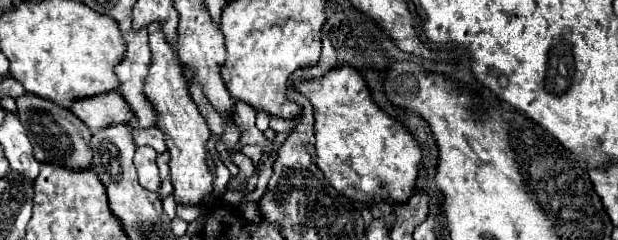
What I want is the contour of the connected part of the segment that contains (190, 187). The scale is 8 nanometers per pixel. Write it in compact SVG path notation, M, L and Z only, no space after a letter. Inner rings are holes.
M159 24L149 26L149 46L151 46L151 66L145 80L145 96L153 102L155 110L159 112L159 128L163 130L171 154L171 182L173 182L173 196L177 204L183 206L199 206L205 202L209 194L213 194L213 180L215 172L209 168L209 128L199 114L193 98L189 96L187 80L183 78L183 70L175 56L175 46L169 44L161 32Z

